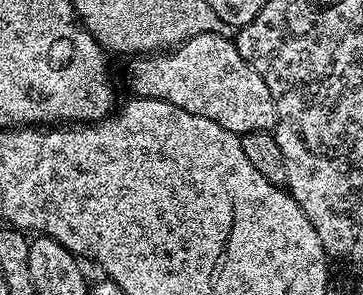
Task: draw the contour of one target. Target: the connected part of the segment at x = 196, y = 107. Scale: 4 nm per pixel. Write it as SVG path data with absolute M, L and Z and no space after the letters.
M212 33L197 35L170 51L135 55L128 61L131 62L127 65L127 85L134 96L173 103L173 107L181 107L181 111L189 111L189 115L213 119L213 123L221 123L225 131L240 135L266 133L275 128L277 111L273 95L269 95L269 87L265 87L265 79L253 71L248 61L241 59L241 51L237 51L230 37Z

